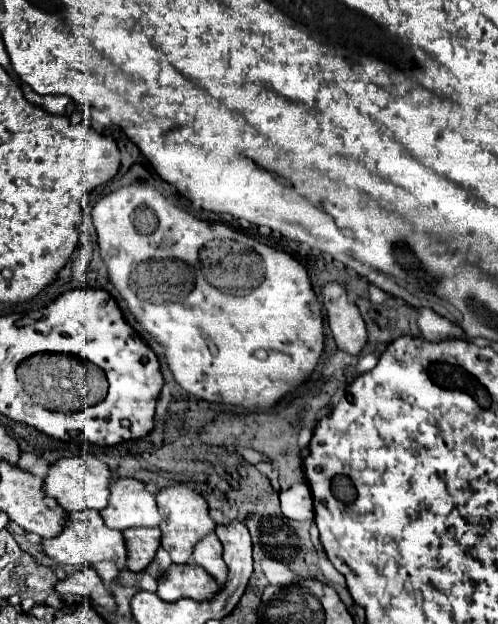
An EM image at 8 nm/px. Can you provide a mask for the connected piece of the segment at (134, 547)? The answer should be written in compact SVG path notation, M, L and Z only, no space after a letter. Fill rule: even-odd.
M131 528L123 530L127 546L127 570L143 572L151 564L151 556L161 546L159 528Z

